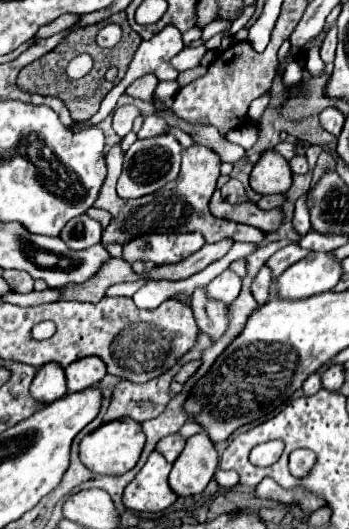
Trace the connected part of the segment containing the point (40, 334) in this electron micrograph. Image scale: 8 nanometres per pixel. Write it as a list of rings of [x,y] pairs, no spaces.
[[[41,322],[41,324],[37,324],[35,328],[33,328],[33,338],[35,340],[45,340],[45,338],[49,338],[49,336],[53,336],[53,332],[55,332],[55,324],[51,324],[51,322]]]

